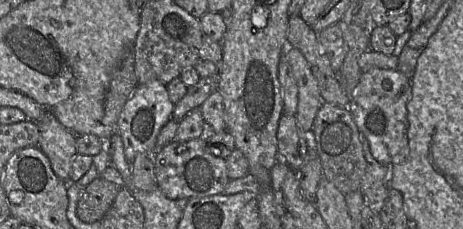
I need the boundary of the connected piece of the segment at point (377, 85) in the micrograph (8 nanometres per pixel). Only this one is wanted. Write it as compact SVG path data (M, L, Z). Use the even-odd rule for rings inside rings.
M373 68L361 74L348 110L369 142L372 156L385 167L402 162L409 154L407 104L412 95L410 77L400 71Z

